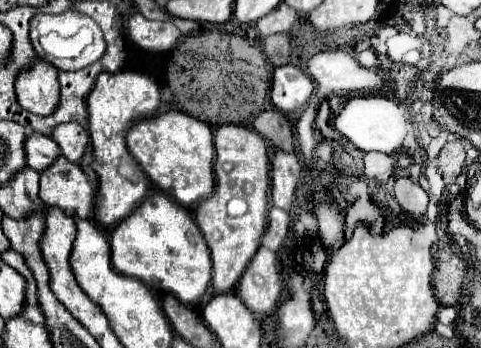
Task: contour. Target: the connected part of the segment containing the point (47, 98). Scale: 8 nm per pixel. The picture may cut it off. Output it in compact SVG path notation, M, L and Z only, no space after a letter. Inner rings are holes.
M38 58L32 66L24 68L16 80L18 104L36 116L50 116L60 104L58 70L46 60Z

